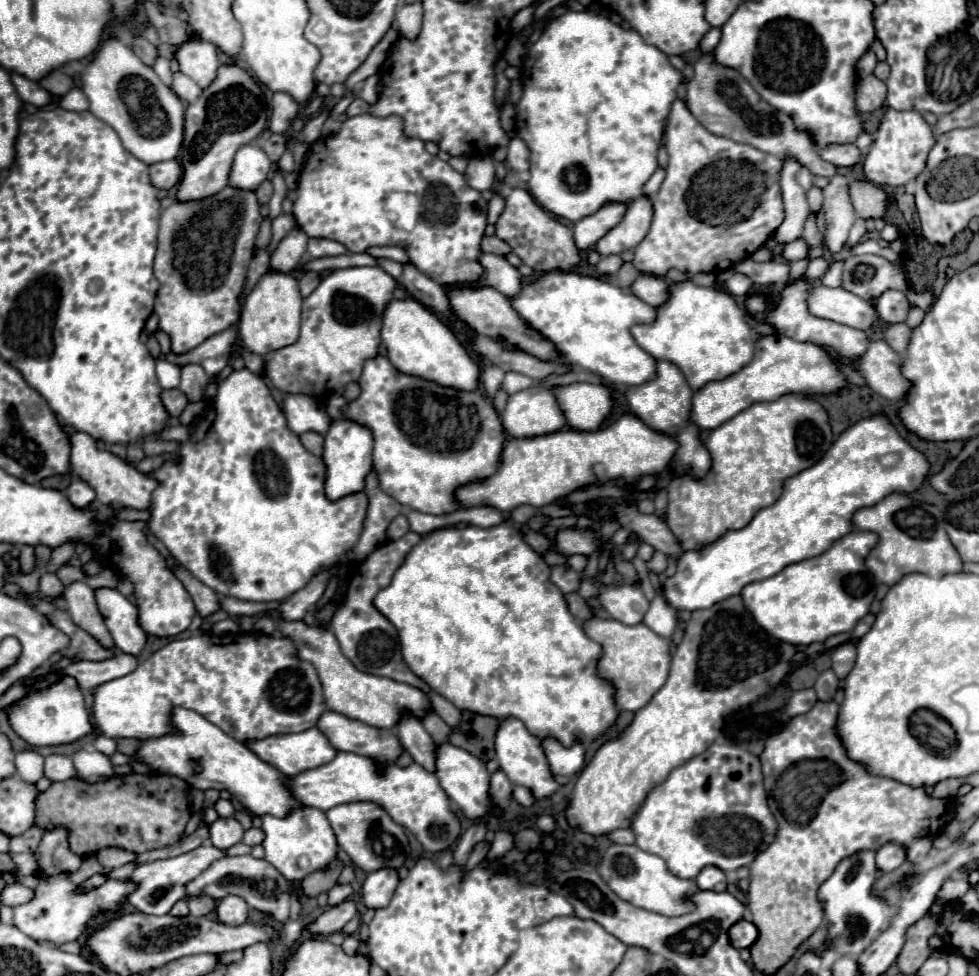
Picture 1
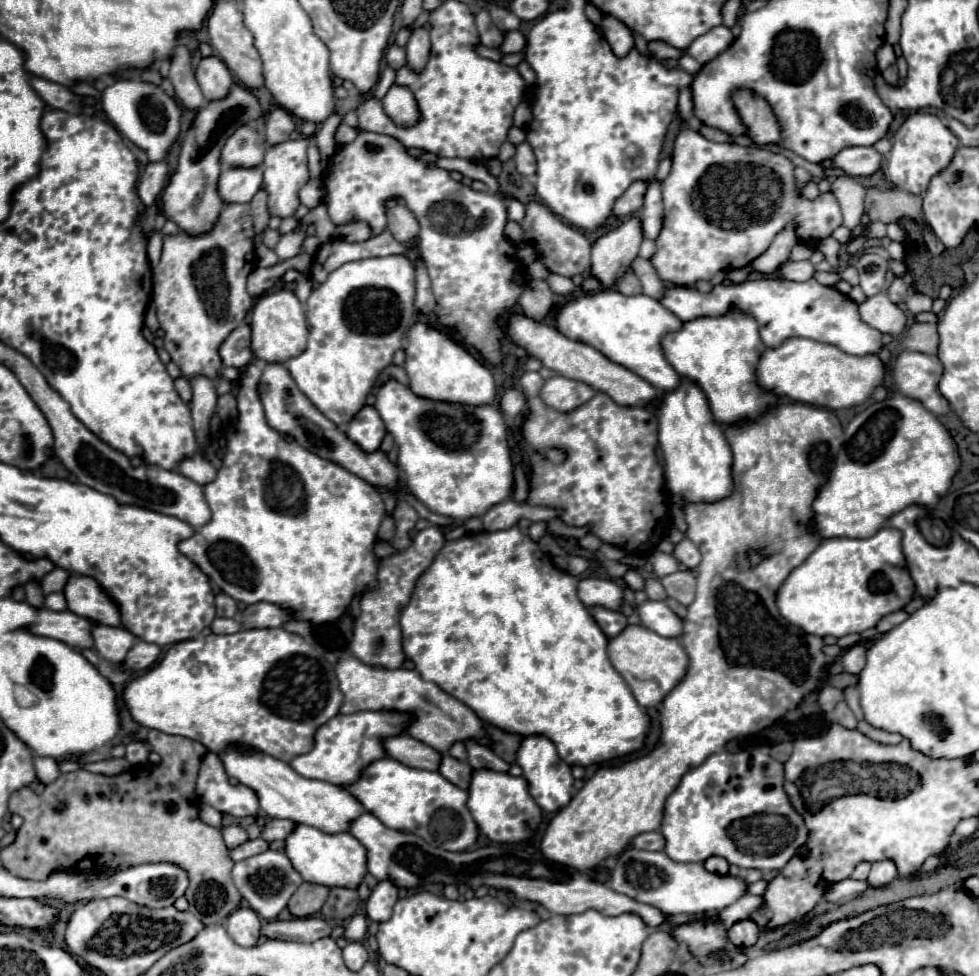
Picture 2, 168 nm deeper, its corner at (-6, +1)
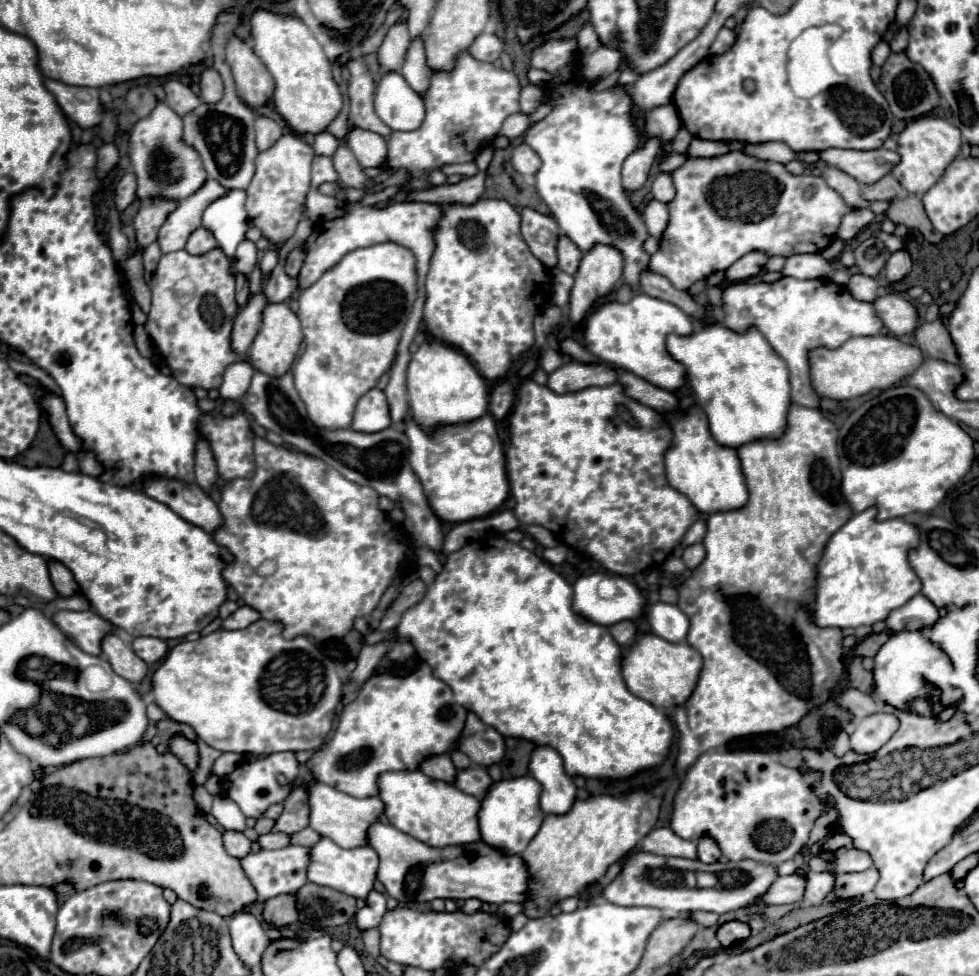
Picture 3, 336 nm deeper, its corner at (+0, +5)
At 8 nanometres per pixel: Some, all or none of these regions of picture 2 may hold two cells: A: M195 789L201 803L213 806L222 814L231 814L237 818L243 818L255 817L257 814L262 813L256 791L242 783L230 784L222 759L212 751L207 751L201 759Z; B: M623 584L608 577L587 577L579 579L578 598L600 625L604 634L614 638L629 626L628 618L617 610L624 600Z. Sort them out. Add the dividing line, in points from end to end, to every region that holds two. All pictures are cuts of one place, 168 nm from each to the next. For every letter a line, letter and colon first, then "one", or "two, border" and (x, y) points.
A: one
B: two, border (588, 608), (600, 605), (616, 611)

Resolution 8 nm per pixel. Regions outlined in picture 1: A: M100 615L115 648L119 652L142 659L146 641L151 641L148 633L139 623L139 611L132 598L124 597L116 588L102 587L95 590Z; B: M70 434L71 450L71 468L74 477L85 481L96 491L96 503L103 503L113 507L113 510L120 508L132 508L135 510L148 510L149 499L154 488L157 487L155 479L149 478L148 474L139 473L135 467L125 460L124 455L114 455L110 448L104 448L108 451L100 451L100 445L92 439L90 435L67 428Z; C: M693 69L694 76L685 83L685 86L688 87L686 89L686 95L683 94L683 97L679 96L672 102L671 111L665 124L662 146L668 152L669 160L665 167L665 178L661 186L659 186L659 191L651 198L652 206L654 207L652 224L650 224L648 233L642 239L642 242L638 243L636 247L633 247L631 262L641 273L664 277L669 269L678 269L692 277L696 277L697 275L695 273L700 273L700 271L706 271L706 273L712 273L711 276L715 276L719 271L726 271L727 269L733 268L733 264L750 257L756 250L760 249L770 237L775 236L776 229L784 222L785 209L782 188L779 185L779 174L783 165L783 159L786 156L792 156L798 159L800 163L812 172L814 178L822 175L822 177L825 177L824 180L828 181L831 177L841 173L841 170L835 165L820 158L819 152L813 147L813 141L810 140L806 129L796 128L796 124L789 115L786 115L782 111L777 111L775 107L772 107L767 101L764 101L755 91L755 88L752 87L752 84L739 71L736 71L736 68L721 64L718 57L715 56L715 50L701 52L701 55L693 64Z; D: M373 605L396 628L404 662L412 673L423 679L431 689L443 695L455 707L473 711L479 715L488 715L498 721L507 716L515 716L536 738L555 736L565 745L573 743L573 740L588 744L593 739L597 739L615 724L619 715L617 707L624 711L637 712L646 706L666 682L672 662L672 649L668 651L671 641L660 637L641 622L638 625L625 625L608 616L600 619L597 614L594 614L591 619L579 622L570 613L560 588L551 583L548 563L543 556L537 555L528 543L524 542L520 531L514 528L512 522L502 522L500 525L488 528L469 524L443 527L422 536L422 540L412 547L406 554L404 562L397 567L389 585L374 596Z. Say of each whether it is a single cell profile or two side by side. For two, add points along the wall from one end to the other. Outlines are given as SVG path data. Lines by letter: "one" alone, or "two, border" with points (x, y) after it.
A: one
B: one
C: two, border (683, 96), (687, 108), (710, 131), (775, 154), (782, 160)
D: two, border (581, 622), (583, 630), (600, 645), (596, 673), (612, 688), (612, 701), (617, 706)

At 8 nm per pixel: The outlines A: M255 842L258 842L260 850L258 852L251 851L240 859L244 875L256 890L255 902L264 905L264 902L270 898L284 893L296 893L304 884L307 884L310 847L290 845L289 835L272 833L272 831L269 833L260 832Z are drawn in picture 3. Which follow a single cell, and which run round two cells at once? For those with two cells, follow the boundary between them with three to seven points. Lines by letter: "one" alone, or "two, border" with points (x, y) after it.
A: two, border (289, 845), (274, 849), (260, 849)

